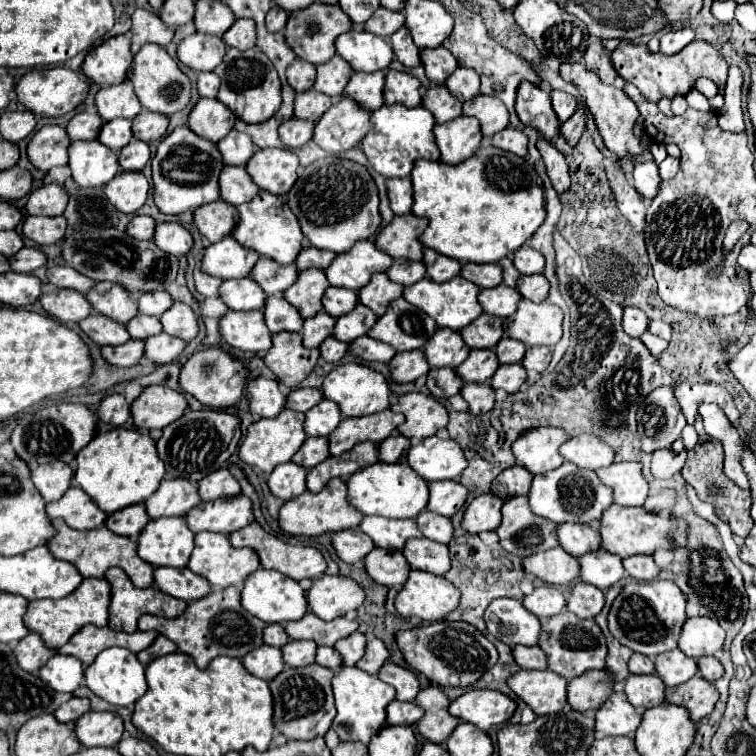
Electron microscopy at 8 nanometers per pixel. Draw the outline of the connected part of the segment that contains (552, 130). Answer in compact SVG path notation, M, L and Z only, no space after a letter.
M521 82L517 90L517 104L515 104L517 116L523 124L537 128L543 138L553 140L559 136L561 122L557 120L555 110L551 108L549 94L543 92L539 86L531 82Z

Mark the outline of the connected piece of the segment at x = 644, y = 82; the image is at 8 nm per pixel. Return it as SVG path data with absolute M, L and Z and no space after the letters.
M623 40L611 54L611 64L625 80L633 82L649 102L657 102L659 98L673 98L673 94L687 94L695 86L695 80L701 76L711 78L717 84L717 88L723 88L729 70L729 66L717 54L717 50L703 40L693 40L673 56L653 54L645 44L633 44Z

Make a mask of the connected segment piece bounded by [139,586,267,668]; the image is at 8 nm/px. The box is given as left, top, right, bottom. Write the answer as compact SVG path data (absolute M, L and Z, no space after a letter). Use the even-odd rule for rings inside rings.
M235 586L223 588L223 590L213 590L209 596L189 602L185 614L169 620L169 618L159 618L153 614L143 614L139 618L139 630L157 630L165 638L173 640L177 648L185 654L191 654L197 662L197 666L205 668L209 662L221 654L225 656L235 656L243 658L257 646L263 646L263 630L265 622L249 614L241 606L241 592Z

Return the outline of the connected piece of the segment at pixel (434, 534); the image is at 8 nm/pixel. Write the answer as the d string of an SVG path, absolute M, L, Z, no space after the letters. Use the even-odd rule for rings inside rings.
M429 510L421 512L419 518L417 518L417 524L419 524L419 530L423 532L423 536L429 538L429 540L449 544L451 538L453 538L451 520L445 518L445 516L439 516L435 512L429 512Z

